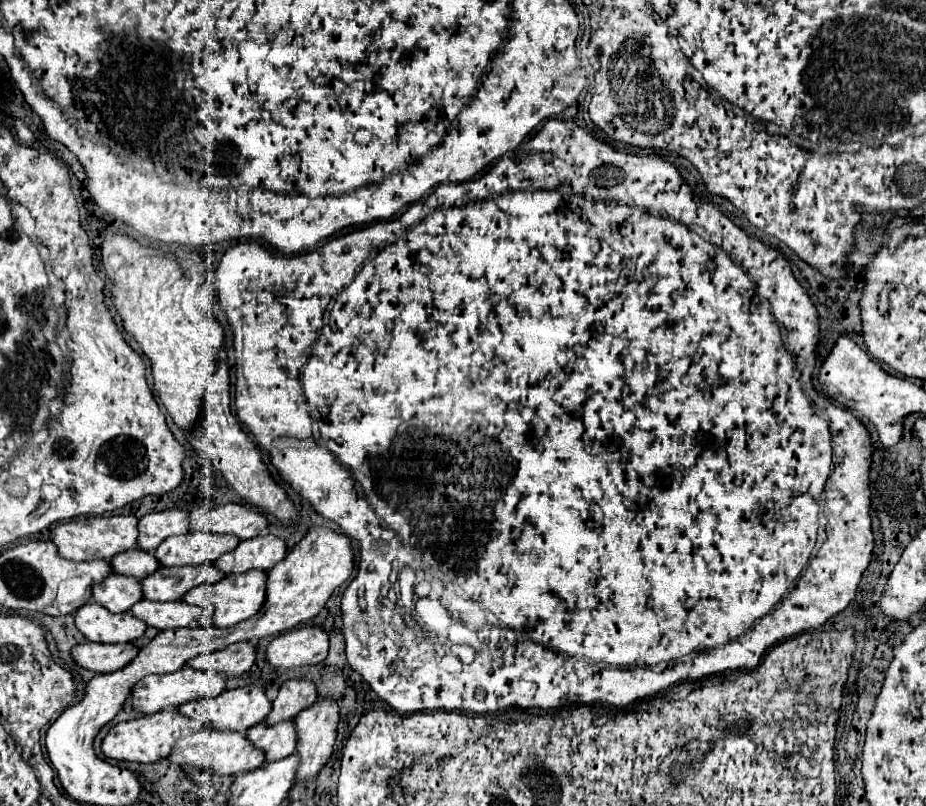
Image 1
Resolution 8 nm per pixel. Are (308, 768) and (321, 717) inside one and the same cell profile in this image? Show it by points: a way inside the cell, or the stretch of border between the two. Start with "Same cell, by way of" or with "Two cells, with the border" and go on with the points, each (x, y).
Same cell, by way of (322, 747)

